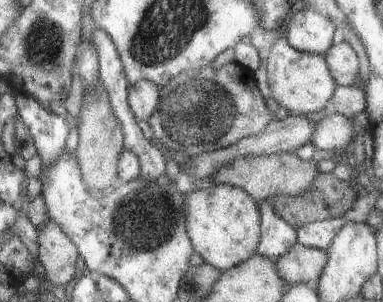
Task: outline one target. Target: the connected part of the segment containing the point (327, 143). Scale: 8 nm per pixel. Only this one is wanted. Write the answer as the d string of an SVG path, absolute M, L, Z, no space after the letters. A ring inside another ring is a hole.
M323 115L323 119L311 123L313 123L313 133L309 143L313 143L321 151L329 149L335 153L339 147L343 149L357 131L353 121L343 115Z

